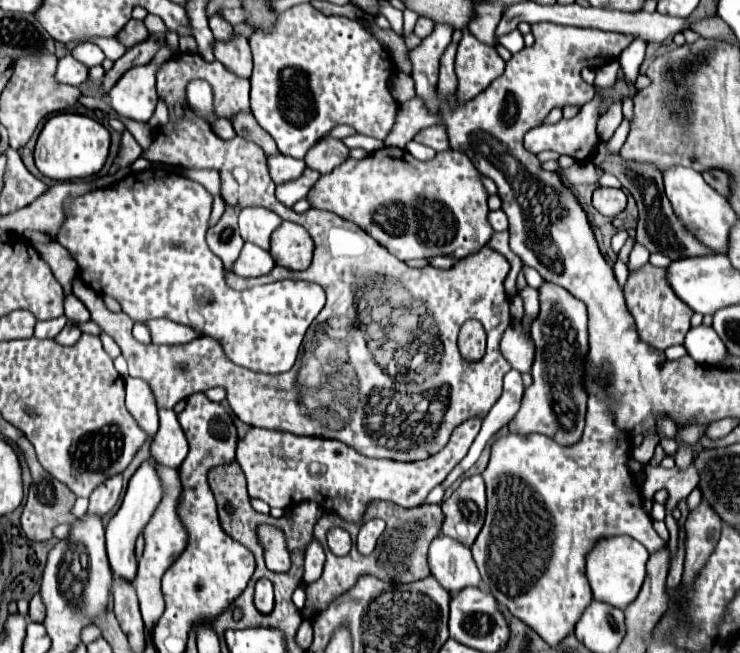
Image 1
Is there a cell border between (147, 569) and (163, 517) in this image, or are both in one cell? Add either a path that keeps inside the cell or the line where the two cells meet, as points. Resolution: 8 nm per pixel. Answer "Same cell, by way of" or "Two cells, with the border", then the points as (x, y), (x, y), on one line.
Same cell, by way of (157, 564), (168, 534)

